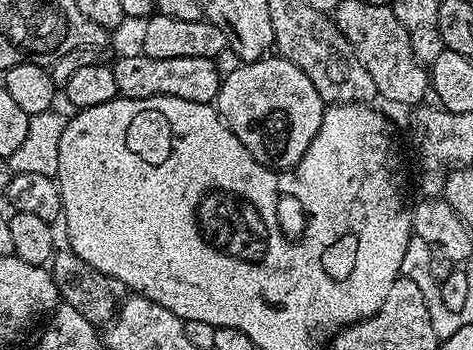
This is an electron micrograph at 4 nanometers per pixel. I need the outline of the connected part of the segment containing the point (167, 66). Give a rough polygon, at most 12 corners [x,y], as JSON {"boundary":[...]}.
{"boundary":[[135,52],[113,63],[123,98],[208,106],[224,74],[215,59]]}

